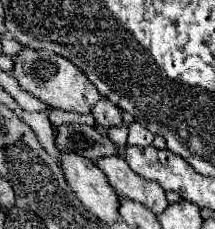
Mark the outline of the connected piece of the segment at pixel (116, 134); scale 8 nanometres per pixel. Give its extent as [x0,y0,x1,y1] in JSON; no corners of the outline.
[108,124,128,153]

